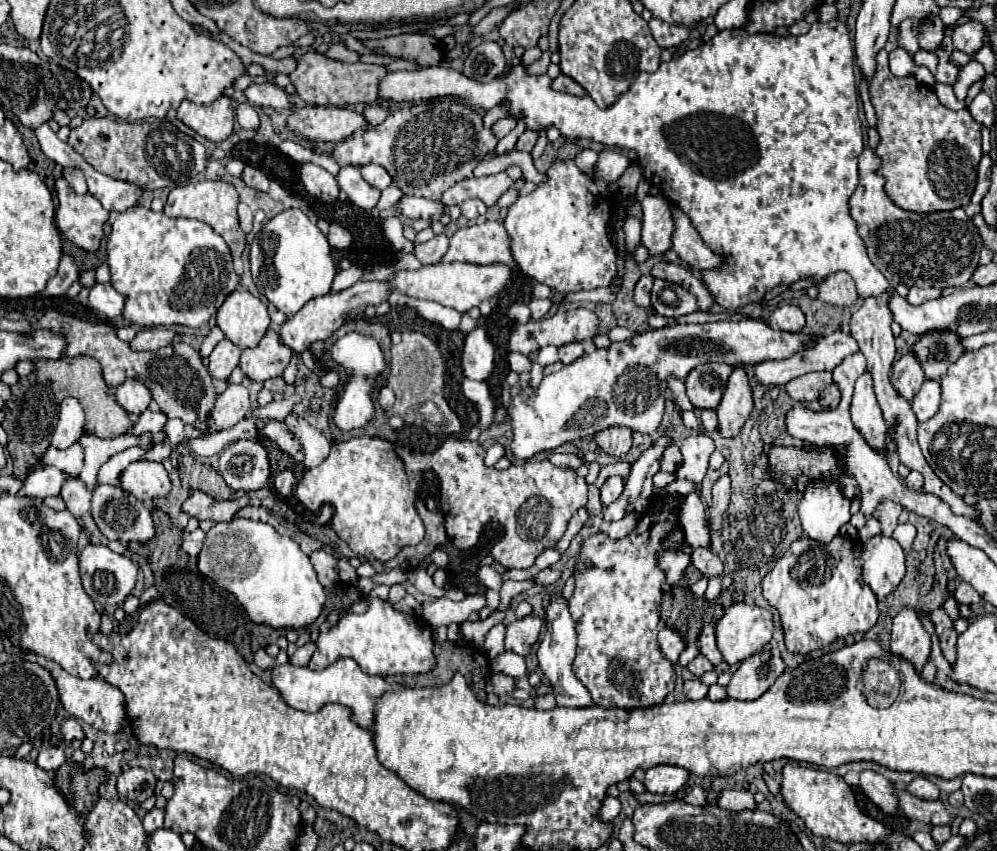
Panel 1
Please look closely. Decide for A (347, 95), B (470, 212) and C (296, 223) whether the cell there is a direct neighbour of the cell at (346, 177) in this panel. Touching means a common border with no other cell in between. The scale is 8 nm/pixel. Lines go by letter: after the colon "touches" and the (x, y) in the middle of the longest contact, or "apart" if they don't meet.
A: apart
B: apart
C: apart

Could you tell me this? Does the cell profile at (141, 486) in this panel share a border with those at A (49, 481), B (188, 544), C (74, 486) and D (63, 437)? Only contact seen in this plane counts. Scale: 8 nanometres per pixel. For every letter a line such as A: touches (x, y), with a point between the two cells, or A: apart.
A: apart
B: apart
C: apart
D: apart

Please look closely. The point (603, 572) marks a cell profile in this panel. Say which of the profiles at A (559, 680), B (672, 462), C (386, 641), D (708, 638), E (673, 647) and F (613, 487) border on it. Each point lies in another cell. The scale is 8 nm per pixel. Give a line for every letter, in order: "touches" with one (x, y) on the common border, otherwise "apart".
A: touches (575, 655)
B: apart
C: apart
D: apart
E: touches (660, 648)
F: apart

